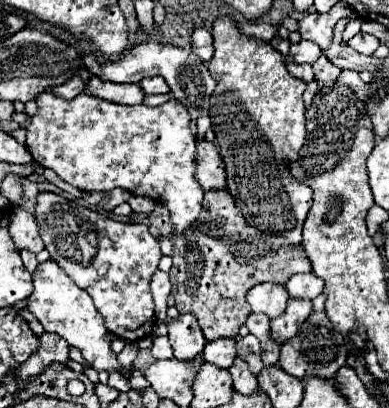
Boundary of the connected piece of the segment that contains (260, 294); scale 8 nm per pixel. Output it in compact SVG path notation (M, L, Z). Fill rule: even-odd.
M261 283L261 285L255 285L247 293L251 311L265 313L271 319L279 317L285 311L287 299L289 299L289 293L285 291L285 287L281 283Z

